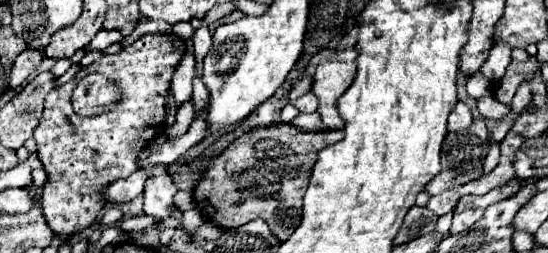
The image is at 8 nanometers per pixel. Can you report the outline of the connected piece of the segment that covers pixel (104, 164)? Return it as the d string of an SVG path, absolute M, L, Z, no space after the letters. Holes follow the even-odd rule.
M146 34L118 54L102 54L94 64L82 68L74 80L48 92L40 124L34 130L34 140L38 158L48 172L48 180L42 186L42 212L56 234L68 236L90 226L106 204L100 194L102 186L136 172L140 150L152 136L164 132L164 104L170 78L184 50L184 40L176 34ZM92 72L114 82L122 90L122 98L108 112L80 116L74 112L70 96L76 84Z

